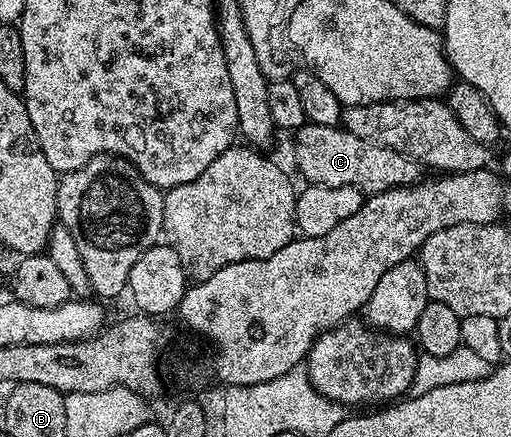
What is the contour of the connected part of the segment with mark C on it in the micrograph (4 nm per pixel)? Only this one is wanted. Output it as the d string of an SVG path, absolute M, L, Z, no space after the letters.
M305 122L297 131L293 132L294 163L300 174L306 178L307 184L319 183L325 187L339 187L348 185L362 192L363 196L379 195L393 187L409 187L423 178L424 168L414 159L409 159L404 153L396 153L396 149L388 149L384 145L372 145L372 141L363 141L352 133L342 130L341 126L325 127L315 123Z

